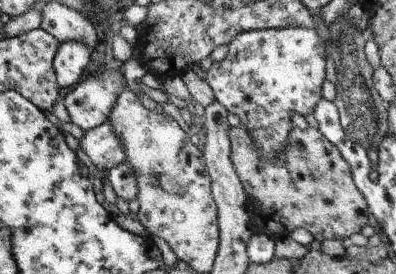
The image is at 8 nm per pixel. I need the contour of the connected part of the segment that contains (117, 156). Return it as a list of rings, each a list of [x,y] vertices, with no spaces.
[[[105,120],[101,125],[86,130],[83,137],[78,141],[78,145],[95,166],[96,173],[92,180],[94,191],[101,191],[101,170],[107,172],[110,167],[125,160],[122,143],[114,132],[113,126]]]

